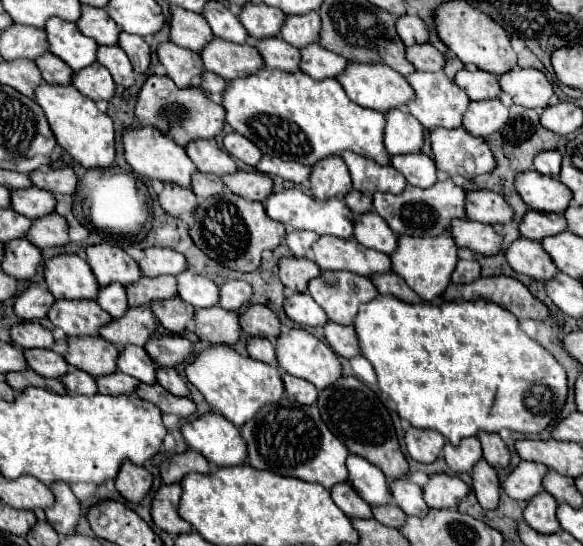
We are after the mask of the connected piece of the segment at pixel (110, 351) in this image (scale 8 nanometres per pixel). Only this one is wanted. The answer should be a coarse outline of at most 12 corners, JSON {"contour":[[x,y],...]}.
{"contour":[[100,335],[66,337],[62,357],[92,377],[116,371],[118,349]]}

